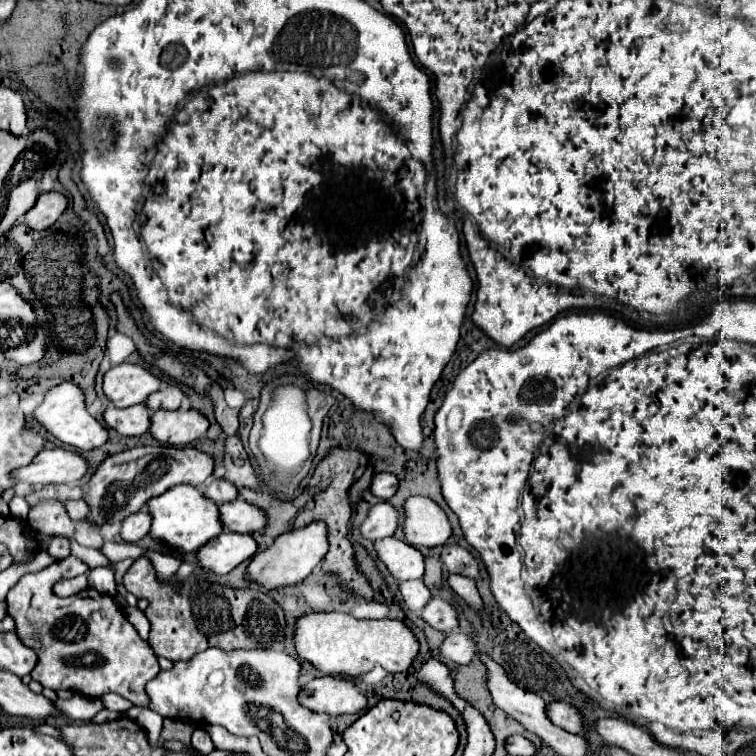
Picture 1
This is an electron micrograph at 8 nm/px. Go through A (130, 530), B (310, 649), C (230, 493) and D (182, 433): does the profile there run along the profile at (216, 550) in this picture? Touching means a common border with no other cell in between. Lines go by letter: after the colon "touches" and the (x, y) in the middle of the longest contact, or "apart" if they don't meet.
A: apart
B: apart
C: apart
D: apart

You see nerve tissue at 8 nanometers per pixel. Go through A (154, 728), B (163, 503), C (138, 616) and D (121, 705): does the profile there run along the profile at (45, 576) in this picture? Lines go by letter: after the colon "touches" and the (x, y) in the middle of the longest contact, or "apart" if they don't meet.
A: touches (140, 707)
B: apart
C: touches (133, 626)
D: touches (121, 696)

